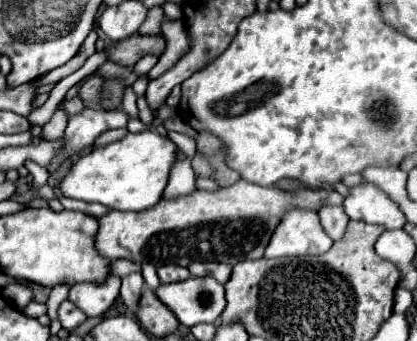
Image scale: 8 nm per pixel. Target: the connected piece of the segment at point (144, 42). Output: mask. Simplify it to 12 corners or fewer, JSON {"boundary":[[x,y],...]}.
{"boundary":[[129,36],[109,60],[133,68],[147,54],[165,52],[163,36]]}

